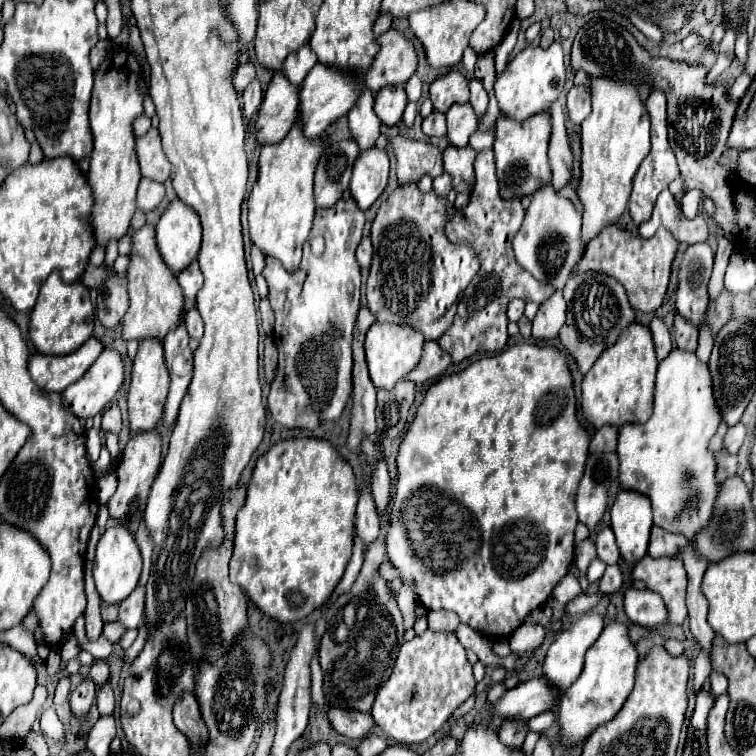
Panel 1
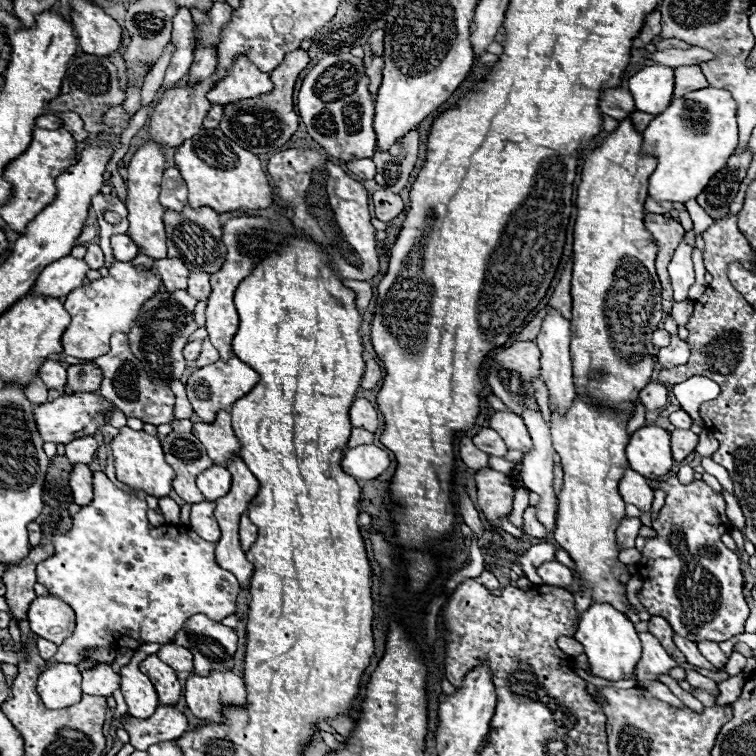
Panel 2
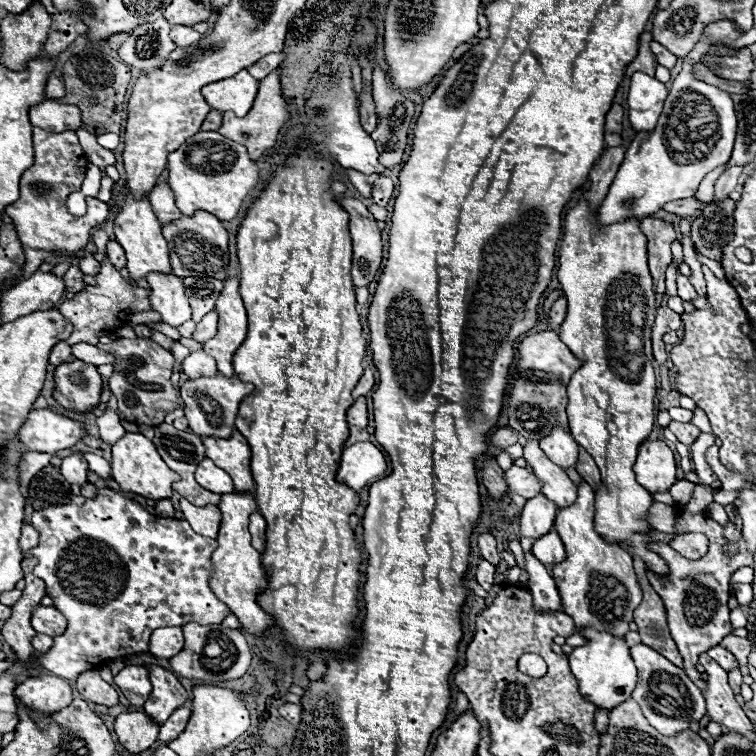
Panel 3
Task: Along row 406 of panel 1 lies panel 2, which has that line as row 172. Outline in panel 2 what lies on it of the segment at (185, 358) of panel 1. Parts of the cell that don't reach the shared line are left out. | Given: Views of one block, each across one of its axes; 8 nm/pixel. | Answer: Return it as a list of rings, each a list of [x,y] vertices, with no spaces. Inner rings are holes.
[[[168,168],[162,178],[162,190],[160,190],[160,204],[166,210],[180,212],[188,204],[188,188],[178,172],[178,168]]]

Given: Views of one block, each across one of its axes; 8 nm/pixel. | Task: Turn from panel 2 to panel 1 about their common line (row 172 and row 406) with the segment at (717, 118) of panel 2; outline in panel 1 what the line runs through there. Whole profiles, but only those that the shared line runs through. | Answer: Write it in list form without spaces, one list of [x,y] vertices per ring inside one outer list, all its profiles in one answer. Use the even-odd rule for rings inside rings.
[[[678,348],[672,350],[658,364],[654,410],[650,420],[644,424],[622,426],[618,432],[618,448],[616,448],[620,490],[632,490],[648,496],[652,502],[652,514],[656,526],[692,538],[700,528],[708,524],[718,492],[718,484],[714,480],[716,460],[714,454],[708,452],[708,442],[714,436],[720,422],[722,420],[720,414],[716,412],[716,400],[712,396],[712,378],[708,366],[702,364],[692,352],[684,352]]]

